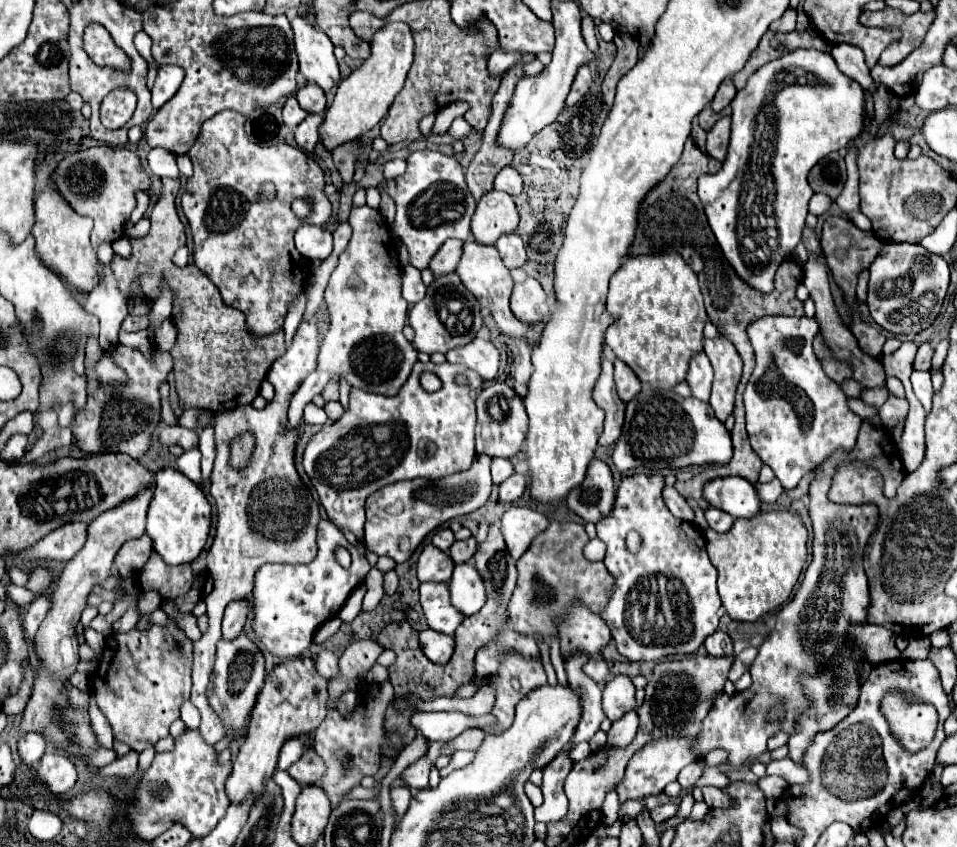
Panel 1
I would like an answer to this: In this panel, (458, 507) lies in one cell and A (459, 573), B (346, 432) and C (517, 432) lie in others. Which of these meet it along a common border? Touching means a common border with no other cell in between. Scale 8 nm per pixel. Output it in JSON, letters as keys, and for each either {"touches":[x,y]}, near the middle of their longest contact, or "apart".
{"A":"apart","B":{"touches":[409,479]},"C":{"touches":[484,453]}}

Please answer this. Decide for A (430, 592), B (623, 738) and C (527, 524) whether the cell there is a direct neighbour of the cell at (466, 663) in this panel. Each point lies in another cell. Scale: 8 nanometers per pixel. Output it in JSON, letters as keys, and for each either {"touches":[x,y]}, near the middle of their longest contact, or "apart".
{"A":{"touches":[458,626]},"B":"apart","C":{"touches":[505,543]}}

